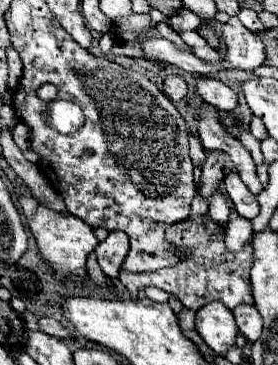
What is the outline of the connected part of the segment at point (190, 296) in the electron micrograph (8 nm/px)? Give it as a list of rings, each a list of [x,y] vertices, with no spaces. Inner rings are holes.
[[[190,216],[178,224],[168,226],[166,240],[176,246],[178,250],[178,264],[170,268],[162,268],[158,272],[122,272],[120,270],[120,282],[136,294],[136,290],[142,290],[144,286],[158,286],[166,290],[168,294],[174,294],[186,308],[200,310],[204,304],[212,300],[222,300],[230,310],[238,304],[246,302],[252,304],[252,288],[250,288],[250,264],[254,260],[250,244],[244,246],[242,252],[234,254],[224,244],[224,226],[212,222],[208,216]],[[184,236],[190,236],[184,244]]]

